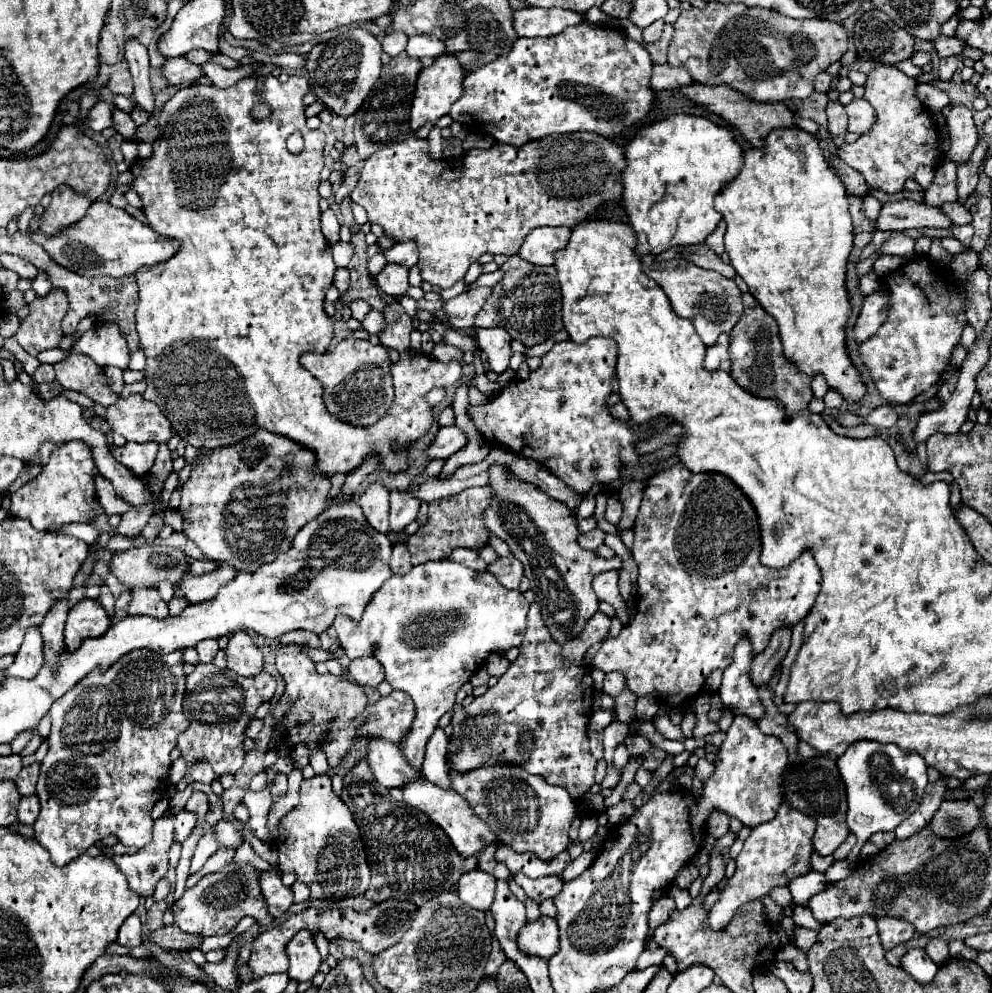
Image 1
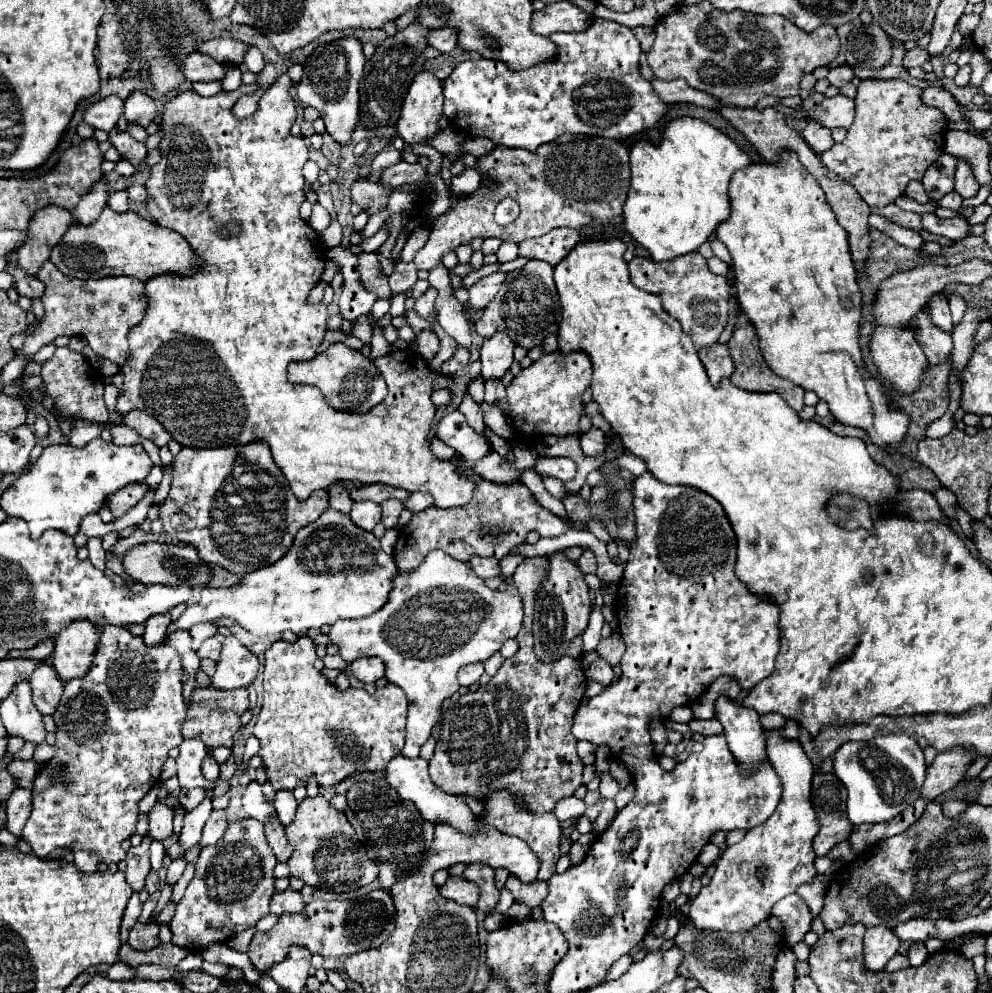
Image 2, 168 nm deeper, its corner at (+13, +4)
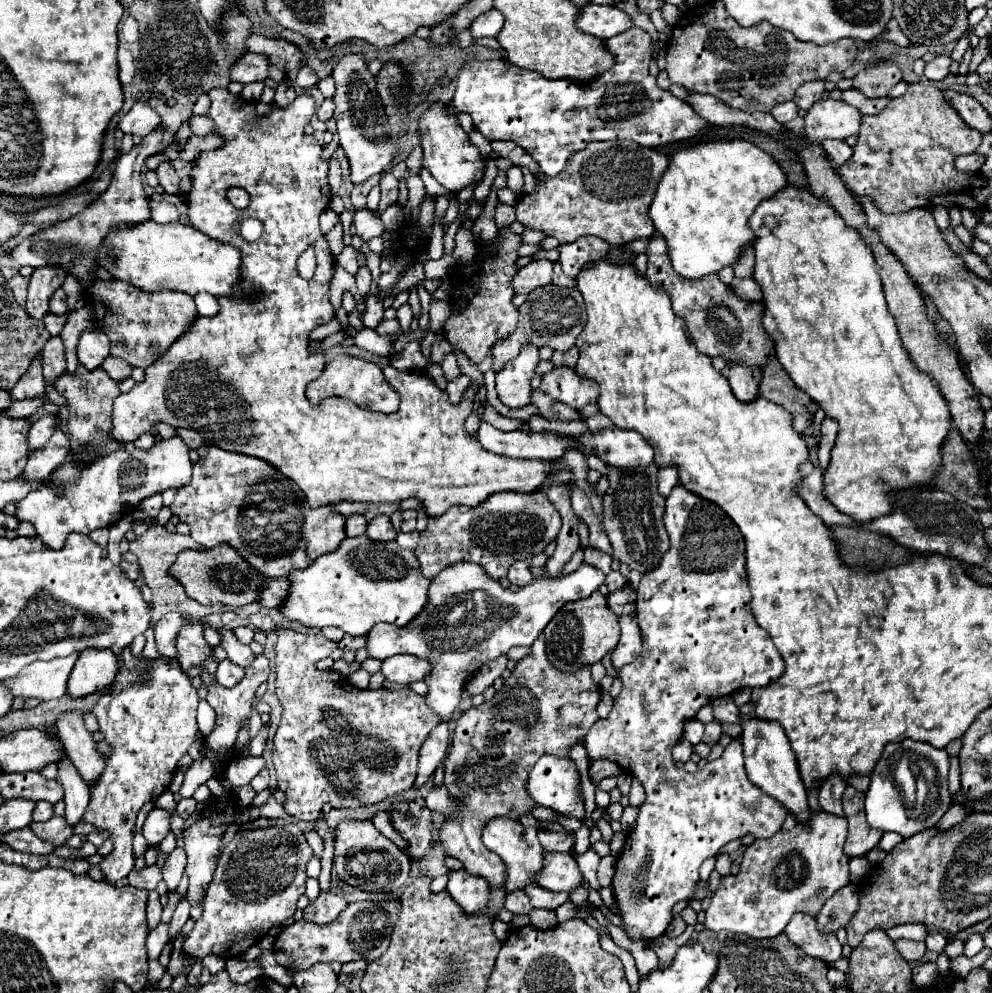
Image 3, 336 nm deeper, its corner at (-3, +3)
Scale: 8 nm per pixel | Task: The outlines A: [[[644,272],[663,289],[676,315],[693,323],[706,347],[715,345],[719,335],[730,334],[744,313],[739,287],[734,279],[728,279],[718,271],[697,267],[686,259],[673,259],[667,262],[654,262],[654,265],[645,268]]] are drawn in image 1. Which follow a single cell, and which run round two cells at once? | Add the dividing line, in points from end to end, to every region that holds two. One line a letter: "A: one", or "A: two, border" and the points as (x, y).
A: one

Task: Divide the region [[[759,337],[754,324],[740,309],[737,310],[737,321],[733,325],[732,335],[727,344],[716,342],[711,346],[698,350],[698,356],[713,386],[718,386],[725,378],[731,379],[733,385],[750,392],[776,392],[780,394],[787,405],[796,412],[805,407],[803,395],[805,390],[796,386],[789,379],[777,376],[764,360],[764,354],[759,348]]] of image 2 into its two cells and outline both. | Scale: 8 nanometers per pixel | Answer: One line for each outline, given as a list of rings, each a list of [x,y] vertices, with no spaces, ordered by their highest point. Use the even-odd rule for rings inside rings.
[[[740,309],[737,310],[737,321],[735,325],[733,325],[732,335],[727,342],[727,346],[735,367],[732,376],[729,377],[733,385],[750,392],[776,392],[780,394],[787,405],[796,412],[799,412],[805,407],[803,401],[805,390],[802,389],[802,387],[796,386],[795,383],[789,379],[777,376],[770,366],[767,365],[764,360],[764,354],[759,348],[759,337],[758,334],[756,334],[754,324]]]
[[[716,342],[711,346],[698,350],[698,356],[704,364],[713,386],[718,386],[722,379],[732,376],[735,367],[727,344]]]

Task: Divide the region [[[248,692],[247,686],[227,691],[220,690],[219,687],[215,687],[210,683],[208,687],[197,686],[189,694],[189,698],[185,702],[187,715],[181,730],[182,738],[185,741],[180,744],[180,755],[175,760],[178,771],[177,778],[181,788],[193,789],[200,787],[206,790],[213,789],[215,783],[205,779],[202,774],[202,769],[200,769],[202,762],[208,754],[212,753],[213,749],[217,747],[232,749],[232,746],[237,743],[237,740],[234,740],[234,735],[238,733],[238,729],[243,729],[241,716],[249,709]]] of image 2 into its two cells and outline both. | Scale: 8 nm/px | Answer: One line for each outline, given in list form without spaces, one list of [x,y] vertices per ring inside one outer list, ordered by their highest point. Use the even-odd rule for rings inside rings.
[[[212,683],[208,687],[197,686],[185,702],[187,715],[182,725],[182,738],[199,739],[201,743],[204,743],[209,754],[217,747],[232,749],[232,746],[237,743],[234,735],[238,733],[238,729],[243,729],[241,716],[249,709],[248,692],[247,686],[232,691],[220,690]]]
[[[199,739],[182,741],[179,746],[179,754],[176,758],[177,778],[181,788],[193,789],[200,787],[203,789],[213,789],[214,784],[204,778],[202,774],[202,762],[209,754],[204,743]]]

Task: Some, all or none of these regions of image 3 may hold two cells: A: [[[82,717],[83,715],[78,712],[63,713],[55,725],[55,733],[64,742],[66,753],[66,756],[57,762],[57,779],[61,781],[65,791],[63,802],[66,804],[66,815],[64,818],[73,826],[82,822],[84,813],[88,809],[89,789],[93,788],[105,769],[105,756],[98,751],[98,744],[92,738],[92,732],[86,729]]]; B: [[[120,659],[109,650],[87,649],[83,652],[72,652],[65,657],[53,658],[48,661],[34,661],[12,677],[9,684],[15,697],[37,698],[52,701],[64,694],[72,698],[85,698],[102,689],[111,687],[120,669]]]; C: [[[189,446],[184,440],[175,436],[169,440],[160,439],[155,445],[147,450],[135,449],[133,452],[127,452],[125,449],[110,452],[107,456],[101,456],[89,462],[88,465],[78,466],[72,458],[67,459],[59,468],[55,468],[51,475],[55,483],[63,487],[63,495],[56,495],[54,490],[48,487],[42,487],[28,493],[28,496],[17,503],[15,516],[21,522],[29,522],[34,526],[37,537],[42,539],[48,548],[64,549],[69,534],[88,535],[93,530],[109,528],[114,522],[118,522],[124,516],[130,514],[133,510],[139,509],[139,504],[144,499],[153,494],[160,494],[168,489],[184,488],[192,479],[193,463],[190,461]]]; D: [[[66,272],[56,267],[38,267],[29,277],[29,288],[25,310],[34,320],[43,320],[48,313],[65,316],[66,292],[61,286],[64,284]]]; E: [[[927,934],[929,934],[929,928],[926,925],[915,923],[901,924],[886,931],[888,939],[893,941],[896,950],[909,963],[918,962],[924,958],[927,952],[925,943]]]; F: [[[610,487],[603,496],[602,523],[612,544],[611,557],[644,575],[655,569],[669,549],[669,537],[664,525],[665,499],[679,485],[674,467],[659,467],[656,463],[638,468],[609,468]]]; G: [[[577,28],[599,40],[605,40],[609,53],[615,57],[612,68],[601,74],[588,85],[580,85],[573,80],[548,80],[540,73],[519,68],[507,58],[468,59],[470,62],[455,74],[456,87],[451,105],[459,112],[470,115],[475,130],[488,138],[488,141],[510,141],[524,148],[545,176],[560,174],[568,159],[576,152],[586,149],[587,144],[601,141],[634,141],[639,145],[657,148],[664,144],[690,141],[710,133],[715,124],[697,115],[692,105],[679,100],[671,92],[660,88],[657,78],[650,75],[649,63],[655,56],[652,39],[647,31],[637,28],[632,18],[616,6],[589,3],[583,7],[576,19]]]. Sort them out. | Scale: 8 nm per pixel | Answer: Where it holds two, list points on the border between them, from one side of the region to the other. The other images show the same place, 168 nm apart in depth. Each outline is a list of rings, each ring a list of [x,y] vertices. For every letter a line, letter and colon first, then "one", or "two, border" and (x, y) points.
A: two, border (66, 755), (76, 772), (89, 788)
B: two, border (79, 652), (66, 682), (65, 690), (67, 692)
C: one
D: two, border (60, 288), (49, 299), (48, 307), (50, 312)
E: two, border (893, 941), (900, 938), (924, 941)
F: two, border (658, 466), (656, 486), (657, 491), (664, 499)
G: two, border (634, 26), (632, 25), (626, 31), (622, 31), (605, 40)

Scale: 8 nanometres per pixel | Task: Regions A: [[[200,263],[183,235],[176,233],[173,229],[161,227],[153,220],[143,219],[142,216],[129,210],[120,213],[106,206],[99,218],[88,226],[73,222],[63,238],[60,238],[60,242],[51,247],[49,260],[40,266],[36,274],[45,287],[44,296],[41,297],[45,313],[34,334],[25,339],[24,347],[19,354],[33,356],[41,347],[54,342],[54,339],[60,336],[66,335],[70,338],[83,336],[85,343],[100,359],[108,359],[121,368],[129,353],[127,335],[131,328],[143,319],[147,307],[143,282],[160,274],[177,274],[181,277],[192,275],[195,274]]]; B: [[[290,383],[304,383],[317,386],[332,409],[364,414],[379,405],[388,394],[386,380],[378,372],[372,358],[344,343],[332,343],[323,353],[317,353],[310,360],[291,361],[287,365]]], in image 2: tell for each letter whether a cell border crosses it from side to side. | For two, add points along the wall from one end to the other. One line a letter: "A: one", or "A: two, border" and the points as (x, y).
A: two, border (49, 260), (65, 274), (78, 278), (127, 275), (138, 278), (142, 282)
B: one

